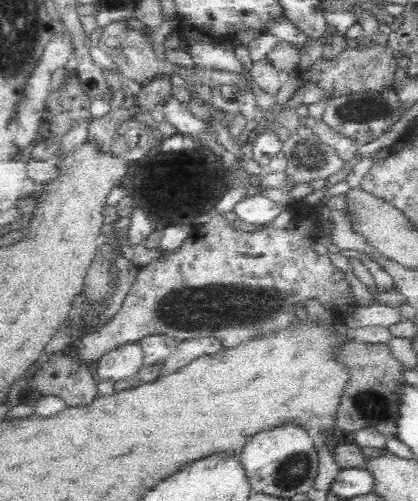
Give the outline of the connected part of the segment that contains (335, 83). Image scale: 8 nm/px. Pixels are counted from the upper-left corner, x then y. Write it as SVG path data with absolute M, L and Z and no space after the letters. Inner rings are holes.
M376 45L369 47L348 46L332 59L322 56L308 69L310 82L314 82L324 90L327 98L340 97L369 90L382 92L386 87L391 87L395 79L397 67L397 54L393 50L381 48Z

